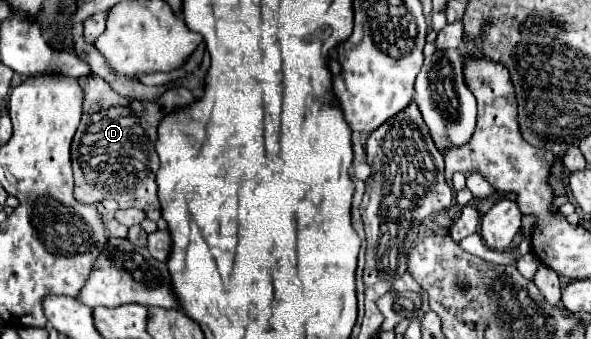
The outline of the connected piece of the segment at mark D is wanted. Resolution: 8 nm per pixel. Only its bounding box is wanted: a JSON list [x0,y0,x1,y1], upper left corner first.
[72,75,194,209]

